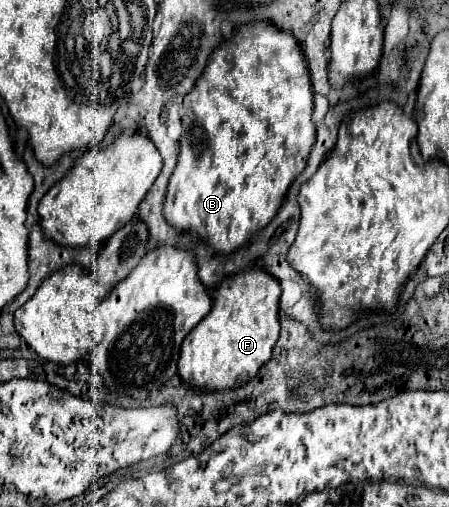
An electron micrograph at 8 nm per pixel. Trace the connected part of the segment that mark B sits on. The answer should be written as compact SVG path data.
M255 21L255 23L241 25L237 29L237 33L229 41L219 45L211 53L203 75L199 77L199 81L195 83L191 93L185 97L183 105L187 105L187 109L185 109L185 117L183 117L181 153L179 153L177 167L175 167L175 171L173 171L171 179L169 179L169 185L167 185L165 219L171 225L175 225L175 229L183 229L183 231L193 229L193 231L197 231L215 251L233 253L235 249L243 247L251 239L251 235L255 231L263 229L277 215L289 185L307 167L307 157L309 157L311 145L315 143L315 125L311 121L311 115L313 115L313 89L311 89L311 79L309 79L309 73L307 73L307 61L303 57L301 45L295 41L295 37L291 37L291 33L287 33L283 29L277 29L275 25L265 23L265 21Z

